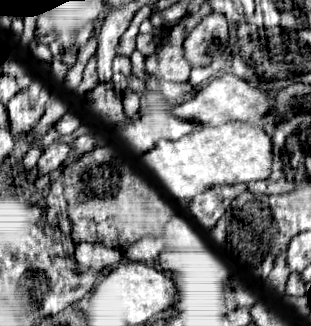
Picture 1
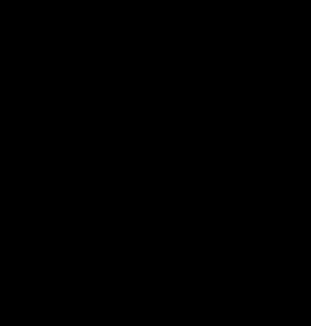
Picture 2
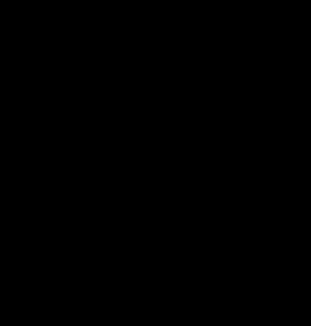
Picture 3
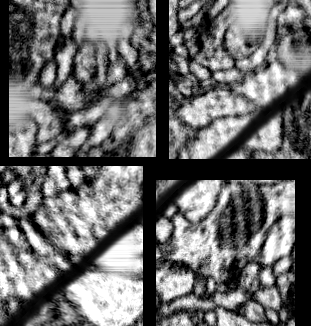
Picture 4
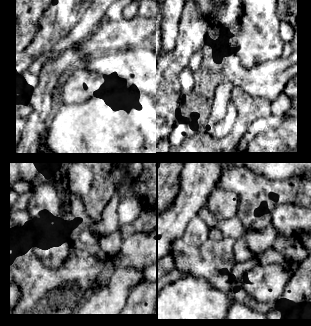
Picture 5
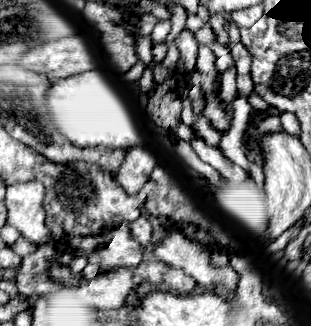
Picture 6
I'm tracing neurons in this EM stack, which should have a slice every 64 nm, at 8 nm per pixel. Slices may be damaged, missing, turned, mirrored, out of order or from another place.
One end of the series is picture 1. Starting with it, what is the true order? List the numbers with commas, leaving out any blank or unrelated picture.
1, 4, 6, 5

